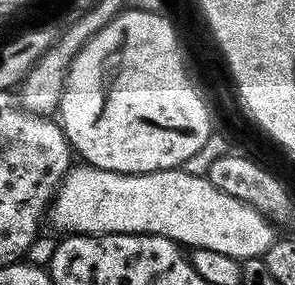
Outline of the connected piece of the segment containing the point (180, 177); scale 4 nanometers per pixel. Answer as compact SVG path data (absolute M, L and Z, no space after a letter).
M87 163L73 164L56 189L46 221L60 235L153 233L189 250L222 251L222 255L237 259L263 258L278 237L272 230L273 222L254 207L218 191L207 176L190 175L183 167L153 173L115 173Z

